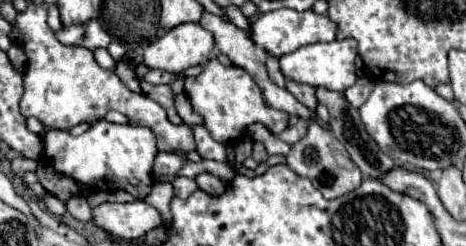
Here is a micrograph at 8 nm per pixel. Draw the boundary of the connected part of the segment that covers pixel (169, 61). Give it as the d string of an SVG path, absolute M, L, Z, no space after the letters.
M187 22L175 26L165 36L149 44L143 52L143 64L171 74L181 74L189 66L205 64L211 52L215 52L213 48L213 34L199 22Z

